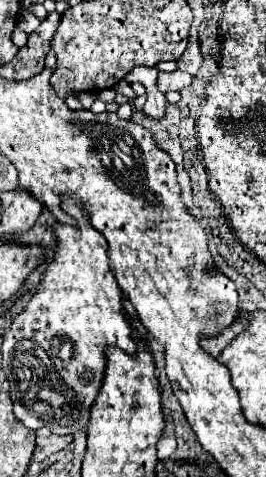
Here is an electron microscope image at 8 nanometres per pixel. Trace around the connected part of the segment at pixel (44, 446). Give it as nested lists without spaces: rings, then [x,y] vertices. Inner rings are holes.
[[[36,431],[36,449],[34,449],[34,455],[32,455],[32,461],[44,461],[48,459],[52,453],[68,447],[72,443],[72,435],[66,435],[66,437],[58,437],[54,433],[48,433],[48,431]]]

